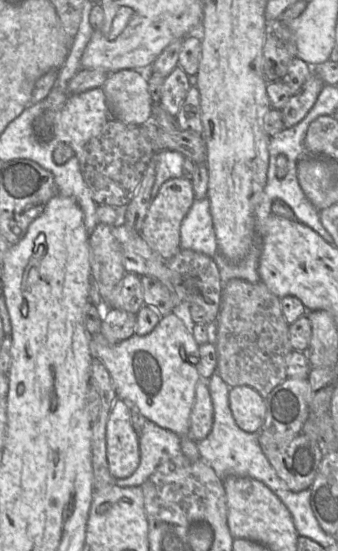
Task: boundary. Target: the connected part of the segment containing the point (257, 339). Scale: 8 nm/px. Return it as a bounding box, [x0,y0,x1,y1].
[212,279,293,399]

